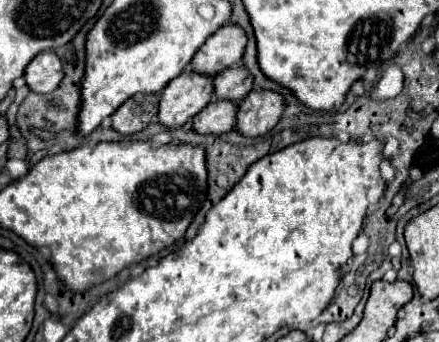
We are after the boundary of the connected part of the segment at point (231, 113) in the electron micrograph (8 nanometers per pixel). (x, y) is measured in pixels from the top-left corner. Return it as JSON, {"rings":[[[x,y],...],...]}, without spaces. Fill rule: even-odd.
{"rings":[[[217,100],[205,106],[195,118],[193,118],[193,130],[199,134],[225,134],[231,132],[237,126],[237,112],[239,104],[229,100]]]}

